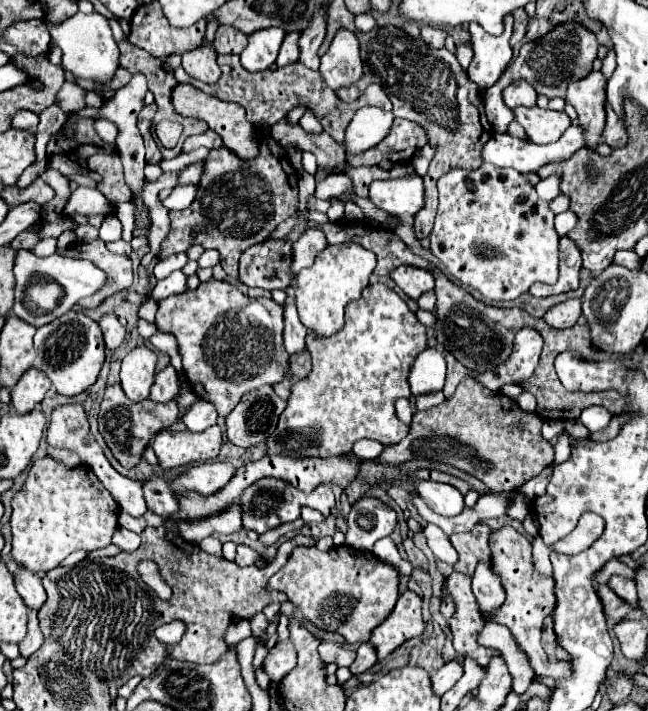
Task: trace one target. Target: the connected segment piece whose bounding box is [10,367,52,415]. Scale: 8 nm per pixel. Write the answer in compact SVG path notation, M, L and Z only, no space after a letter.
M28 369L20 381L14 385L14 389L10 391L12 397L12 407L14 413L24 415L30 413L38 403L42 403L42 399L46 397L48 389L50 389L50 381L46 381L46 377L42 377L42 373L38 373L38 369Z

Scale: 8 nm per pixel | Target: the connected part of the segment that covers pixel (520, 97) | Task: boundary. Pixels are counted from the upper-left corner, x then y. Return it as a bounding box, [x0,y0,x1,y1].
[502,81,536,109]

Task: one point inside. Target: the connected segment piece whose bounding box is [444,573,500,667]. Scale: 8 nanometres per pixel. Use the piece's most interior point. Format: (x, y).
(466, 623)

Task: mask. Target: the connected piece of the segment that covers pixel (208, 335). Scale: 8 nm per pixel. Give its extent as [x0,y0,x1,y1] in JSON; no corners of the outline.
[156,279,288,423]

